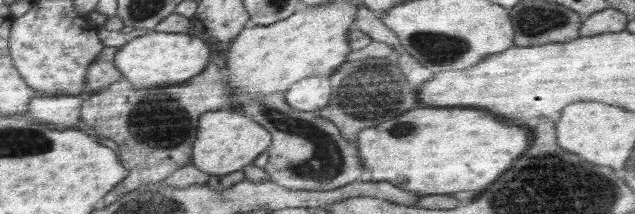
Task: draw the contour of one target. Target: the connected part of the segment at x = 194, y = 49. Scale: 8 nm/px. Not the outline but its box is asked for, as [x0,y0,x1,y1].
[113,30,210,89]

